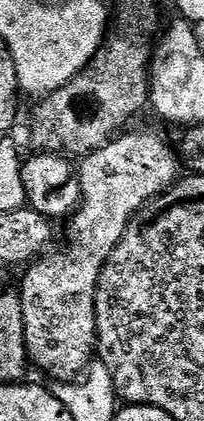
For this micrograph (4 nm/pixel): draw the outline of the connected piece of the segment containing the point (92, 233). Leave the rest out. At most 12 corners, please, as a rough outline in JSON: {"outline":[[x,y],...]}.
{"outline":[[153,132],[79,164],[69,245],[24,269],[25,345],[53,382],[95,360],[101,267],[179,179]]}

